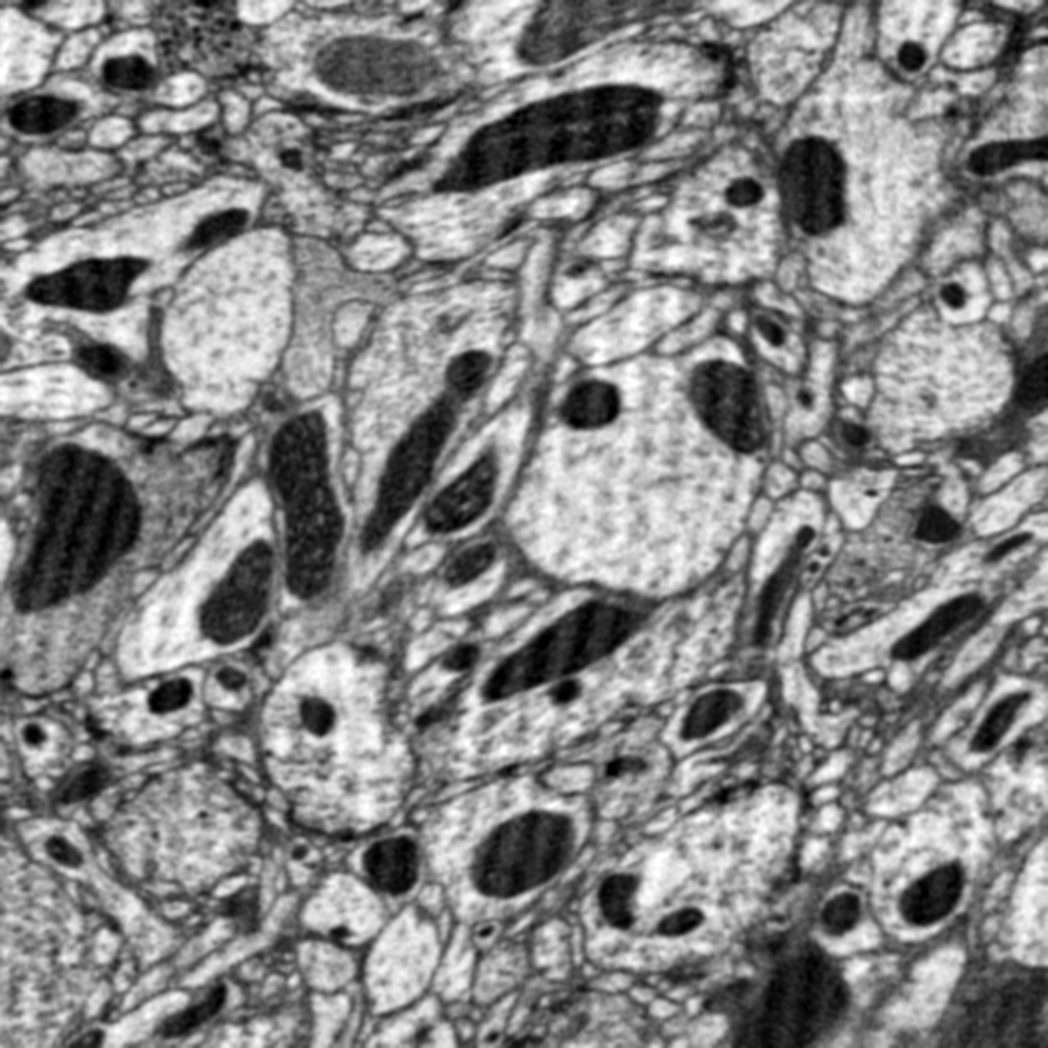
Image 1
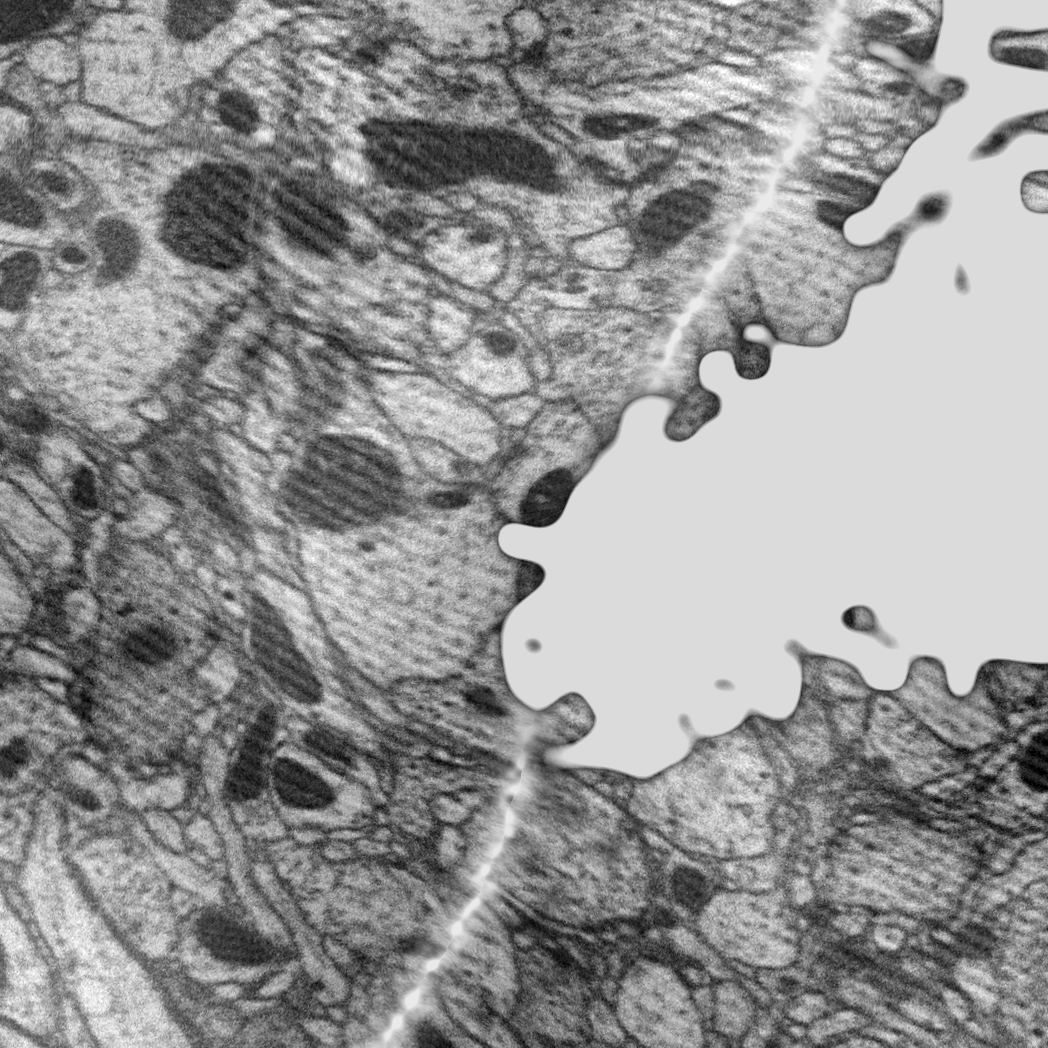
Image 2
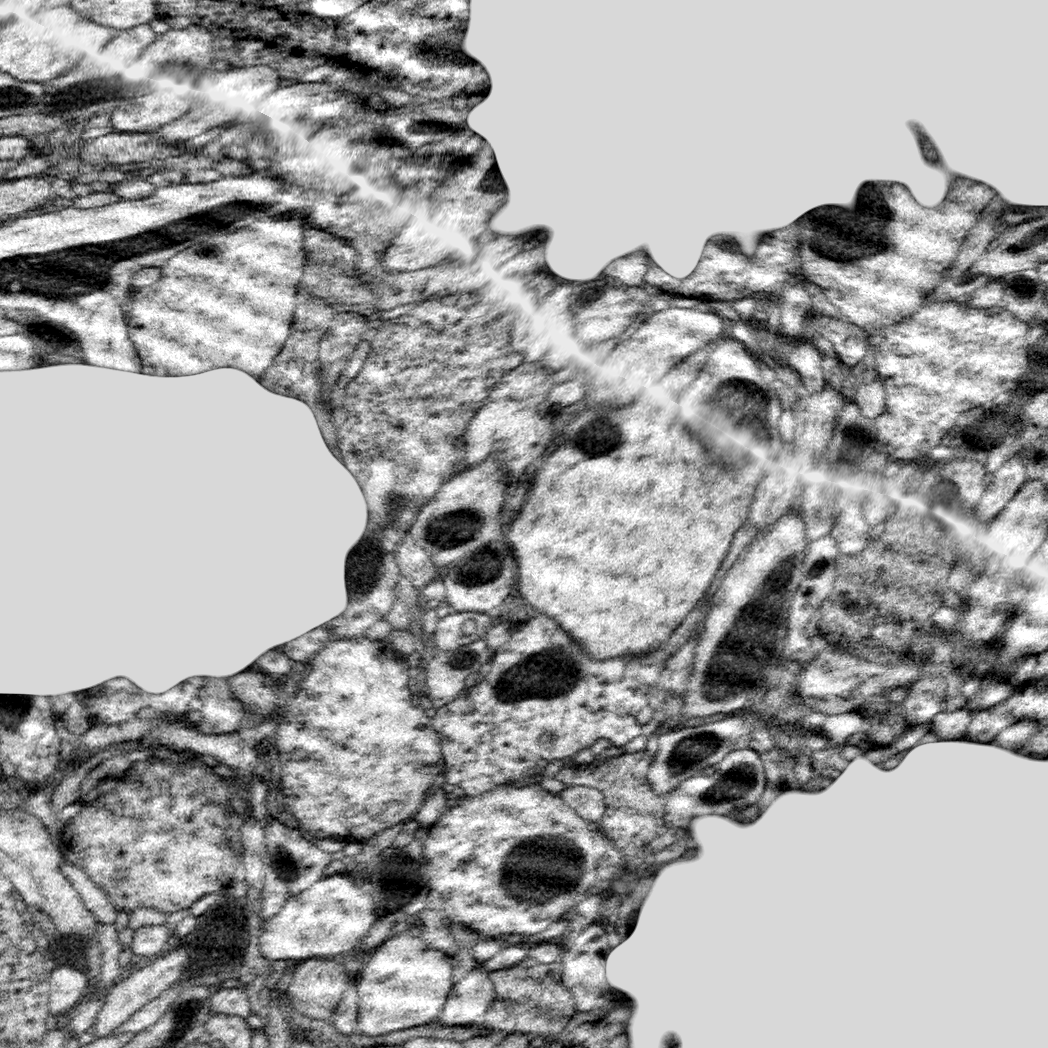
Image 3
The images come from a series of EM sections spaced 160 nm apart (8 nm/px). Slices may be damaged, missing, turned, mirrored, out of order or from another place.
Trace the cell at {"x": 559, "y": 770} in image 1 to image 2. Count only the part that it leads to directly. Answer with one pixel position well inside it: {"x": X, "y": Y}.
{"x": 449, "y": 811}

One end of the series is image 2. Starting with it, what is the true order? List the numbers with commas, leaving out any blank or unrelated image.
2, 3, 1

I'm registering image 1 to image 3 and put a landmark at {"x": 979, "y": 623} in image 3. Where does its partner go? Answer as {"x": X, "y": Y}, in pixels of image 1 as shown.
{"x": 961, "y": 598}

